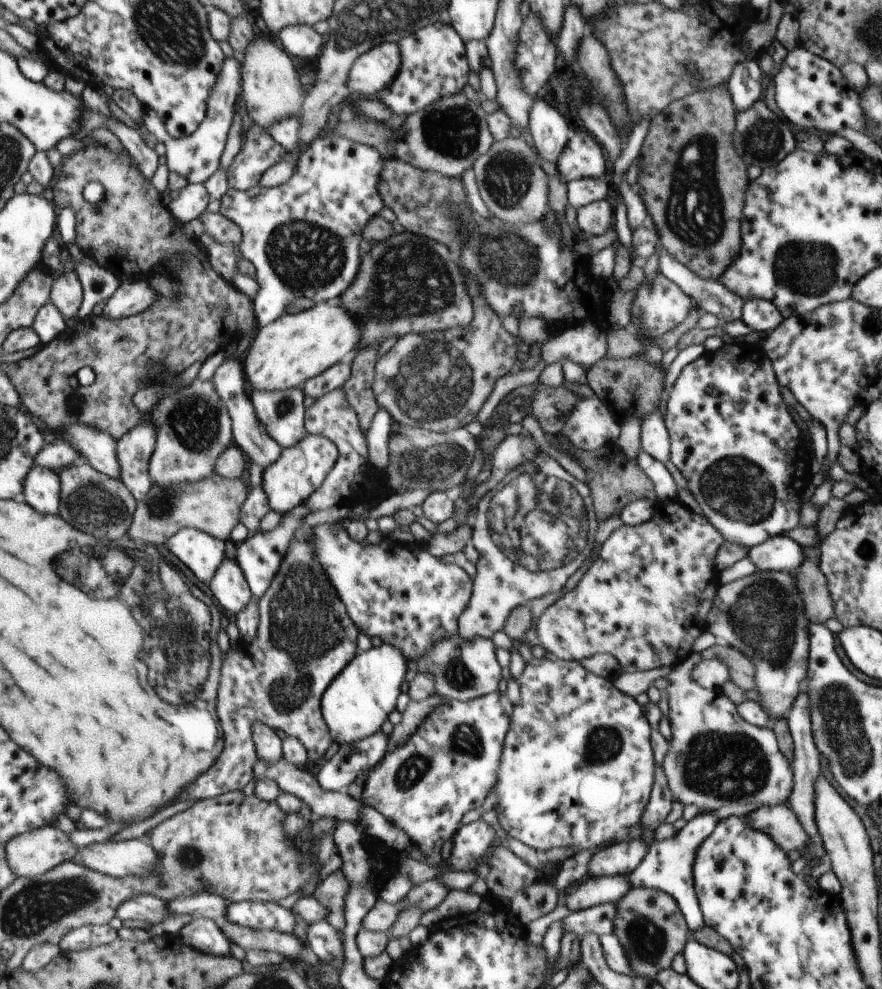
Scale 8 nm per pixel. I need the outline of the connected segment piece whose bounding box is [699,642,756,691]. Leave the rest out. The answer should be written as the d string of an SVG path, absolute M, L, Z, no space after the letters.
M718 642L700 652L699 656L701 659L718 658L722 660L726 664L729 680L743 691L756 688L754 664L751 662L750 657L746 657L737 649Z

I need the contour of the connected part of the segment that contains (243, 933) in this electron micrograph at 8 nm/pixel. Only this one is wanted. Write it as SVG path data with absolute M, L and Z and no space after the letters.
M225 918L219 922L219 928L246 951L264 950L284 954L287 959L303 950L303 944L297 936L291 933L282 933L271 929L249 928L240 924L231 923Z

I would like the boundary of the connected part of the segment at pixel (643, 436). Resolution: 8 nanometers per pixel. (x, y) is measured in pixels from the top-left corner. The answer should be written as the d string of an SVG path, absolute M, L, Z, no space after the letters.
M657 409L641 418L640 448L662 463L670 458L669 430L666 428L665 416Z

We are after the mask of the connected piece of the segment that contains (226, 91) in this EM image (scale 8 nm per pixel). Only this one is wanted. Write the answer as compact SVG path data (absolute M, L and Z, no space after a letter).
M237 54L226 58L222 74L210 96L208 117L191 136L182 139L171 136L166 132L165 124L160 120L158 112L152 108L143 108L143 119L148 131L156 133L157 138L165 144L165 157L169 170L184 176L190 184L205 184L219 170L221 156L223 156L225 146L227 146L227 136L229 136L229 130L231 130L231 124L233 124L233 118L235 118L235 105L239 96L243 93L243 65L243 59Z

